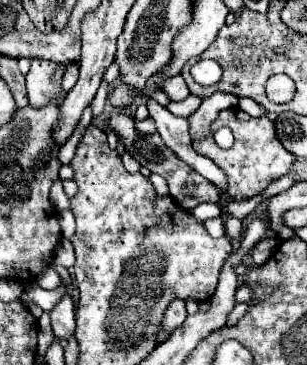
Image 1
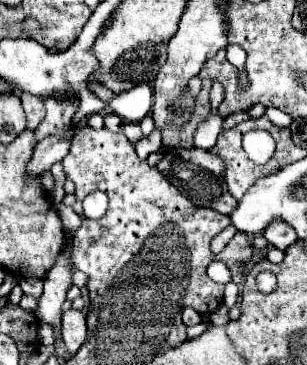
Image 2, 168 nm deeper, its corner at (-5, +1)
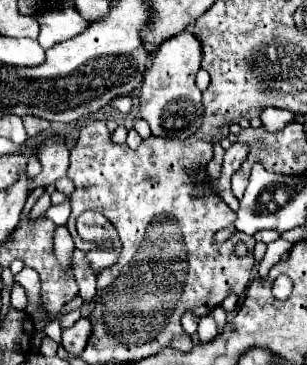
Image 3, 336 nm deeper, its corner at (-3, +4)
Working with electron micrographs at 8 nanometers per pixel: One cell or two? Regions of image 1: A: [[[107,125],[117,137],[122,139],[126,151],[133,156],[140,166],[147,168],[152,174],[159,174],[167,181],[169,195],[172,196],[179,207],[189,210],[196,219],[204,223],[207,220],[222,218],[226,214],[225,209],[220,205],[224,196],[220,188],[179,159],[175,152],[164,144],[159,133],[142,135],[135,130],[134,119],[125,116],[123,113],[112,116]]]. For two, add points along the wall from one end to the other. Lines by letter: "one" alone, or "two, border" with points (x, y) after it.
A: two, border (219, 204), (204, 202), (189, 210)

